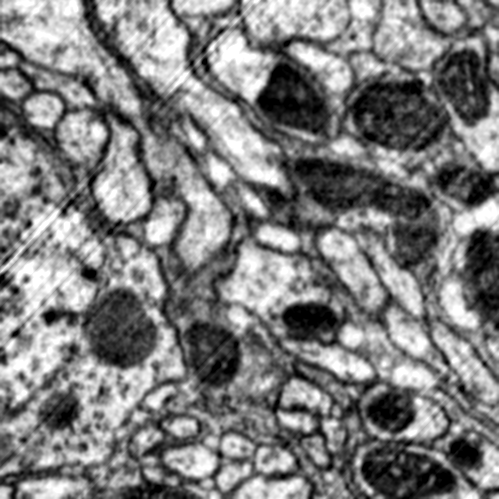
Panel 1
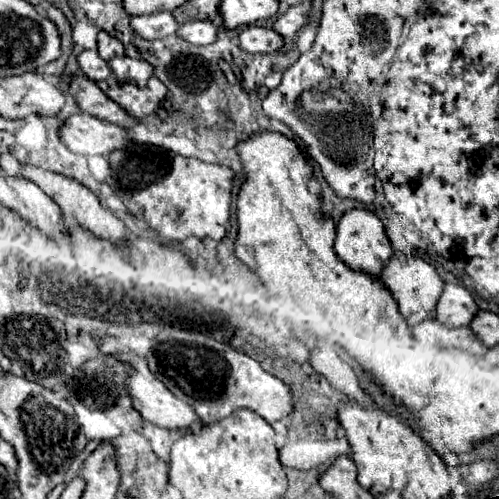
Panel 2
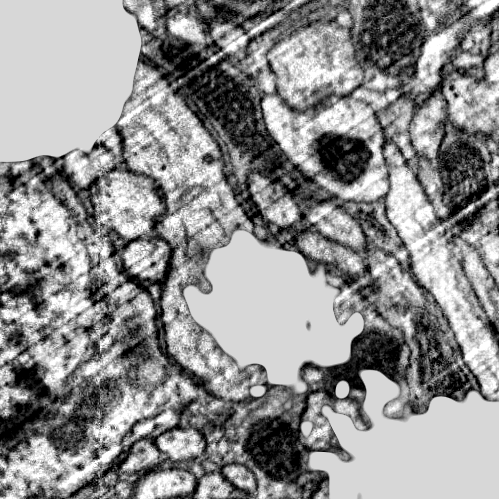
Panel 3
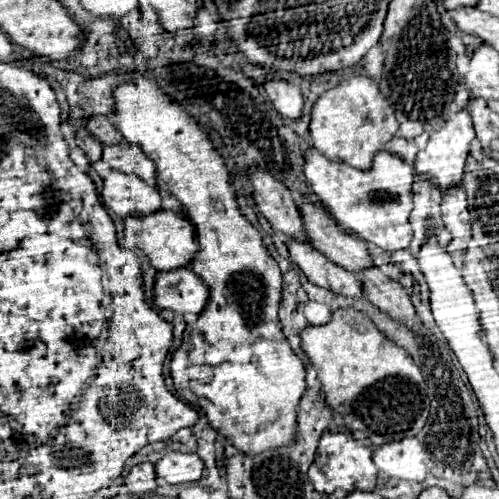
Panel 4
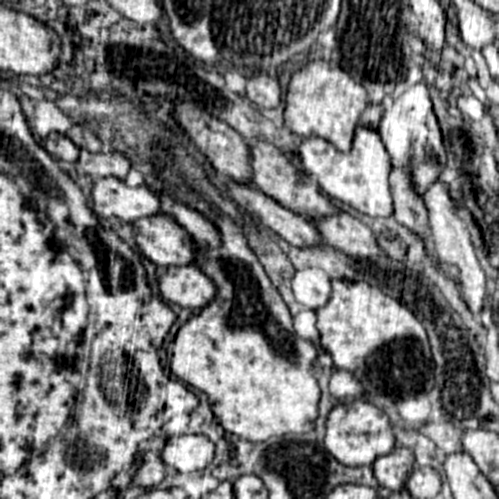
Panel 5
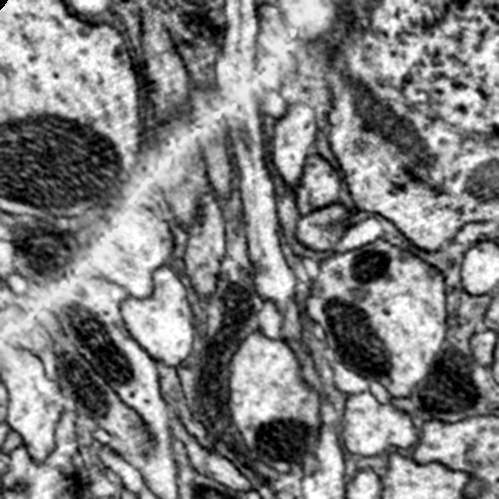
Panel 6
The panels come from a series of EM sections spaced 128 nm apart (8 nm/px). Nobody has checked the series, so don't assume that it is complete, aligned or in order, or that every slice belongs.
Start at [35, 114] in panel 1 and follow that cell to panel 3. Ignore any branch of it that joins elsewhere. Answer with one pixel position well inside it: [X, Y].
[82, 162]

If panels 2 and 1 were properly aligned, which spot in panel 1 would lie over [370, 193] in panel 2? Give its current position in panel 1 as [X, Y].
[103, 246]

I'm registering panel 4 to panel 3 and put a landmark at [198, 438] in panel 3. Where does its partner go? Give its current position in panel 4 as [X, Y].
[207, 469]

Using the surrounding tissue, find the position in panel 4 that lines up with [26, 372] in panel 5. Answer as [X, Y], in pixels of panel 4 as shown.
[24, 362]

